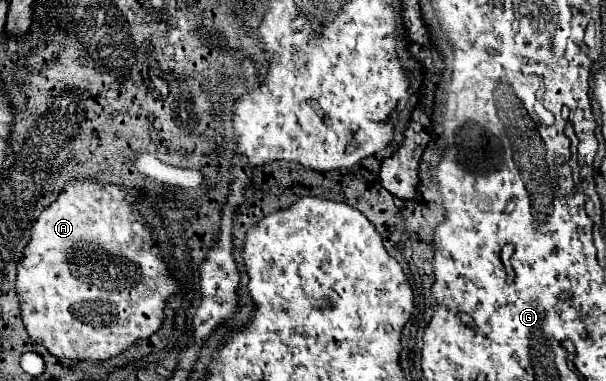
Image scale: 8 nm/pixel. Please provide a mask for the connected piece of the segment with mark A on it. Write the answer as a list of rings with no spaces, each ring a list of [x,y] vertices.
[[[96,180],[68,182],[56,202],[36,218],[30,242],[16,266],[16,294],[28,336],[44,344],[54,358],[102,362],[120,356],[138,340],[146,340],[160,330],[166,316],[166,300],[182,290],[160,258],[148,222],[134,206],[140,198],[142,192],[118,184],[100,184]]]

